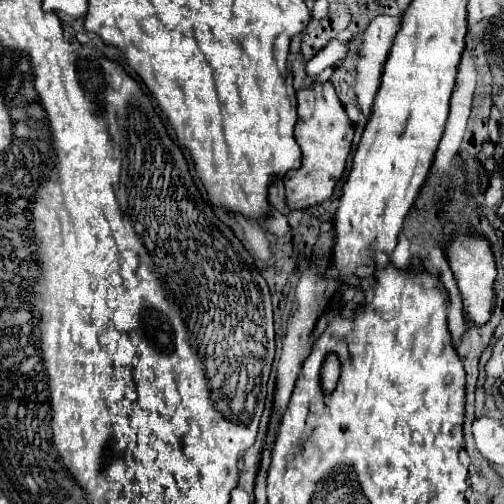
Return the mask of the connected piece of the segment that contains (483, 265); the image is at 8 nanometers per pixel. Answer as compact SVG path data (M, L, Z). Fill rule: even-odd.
M456 236L456 238L452 238L452 242L448 246L448 262L450 262L450 268L458 282L466 316L476 324L488 322L492 306L494 306L492 284L496 278L496 264L494 264L494 256L490 252L488 242L478 236Z

